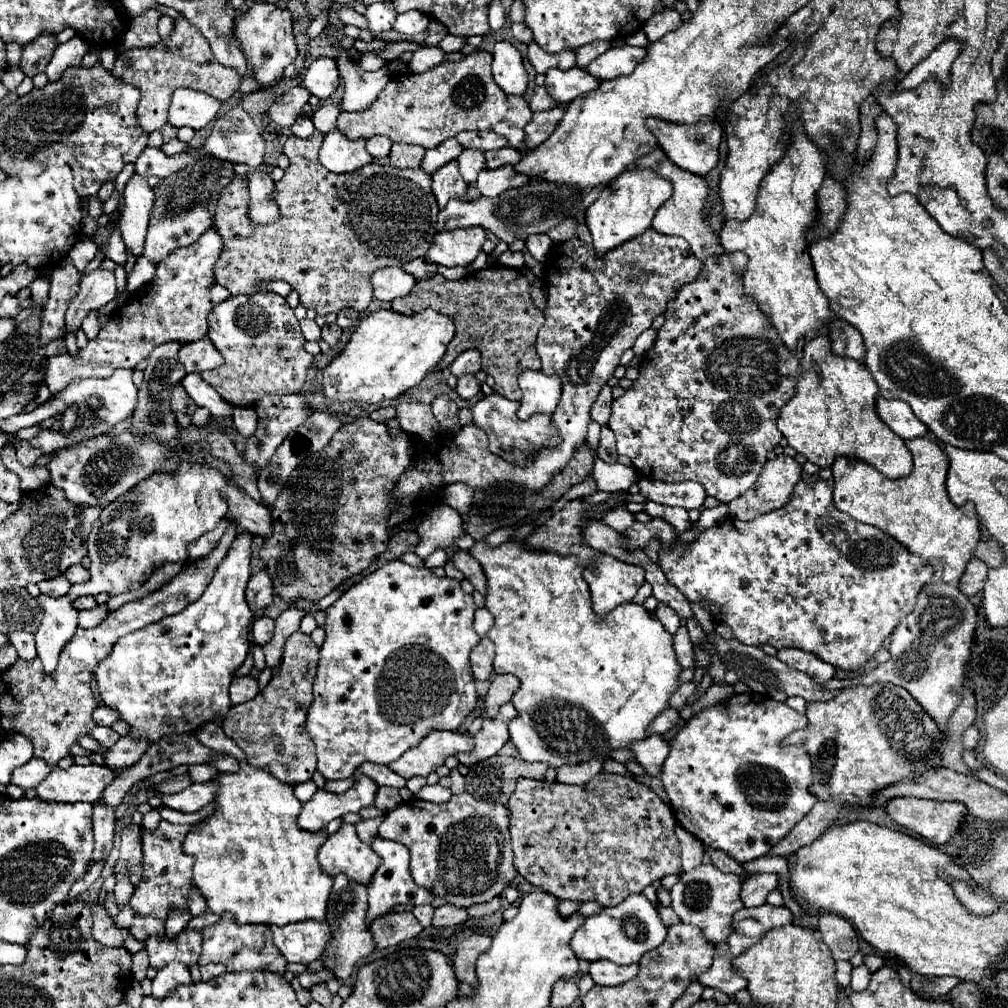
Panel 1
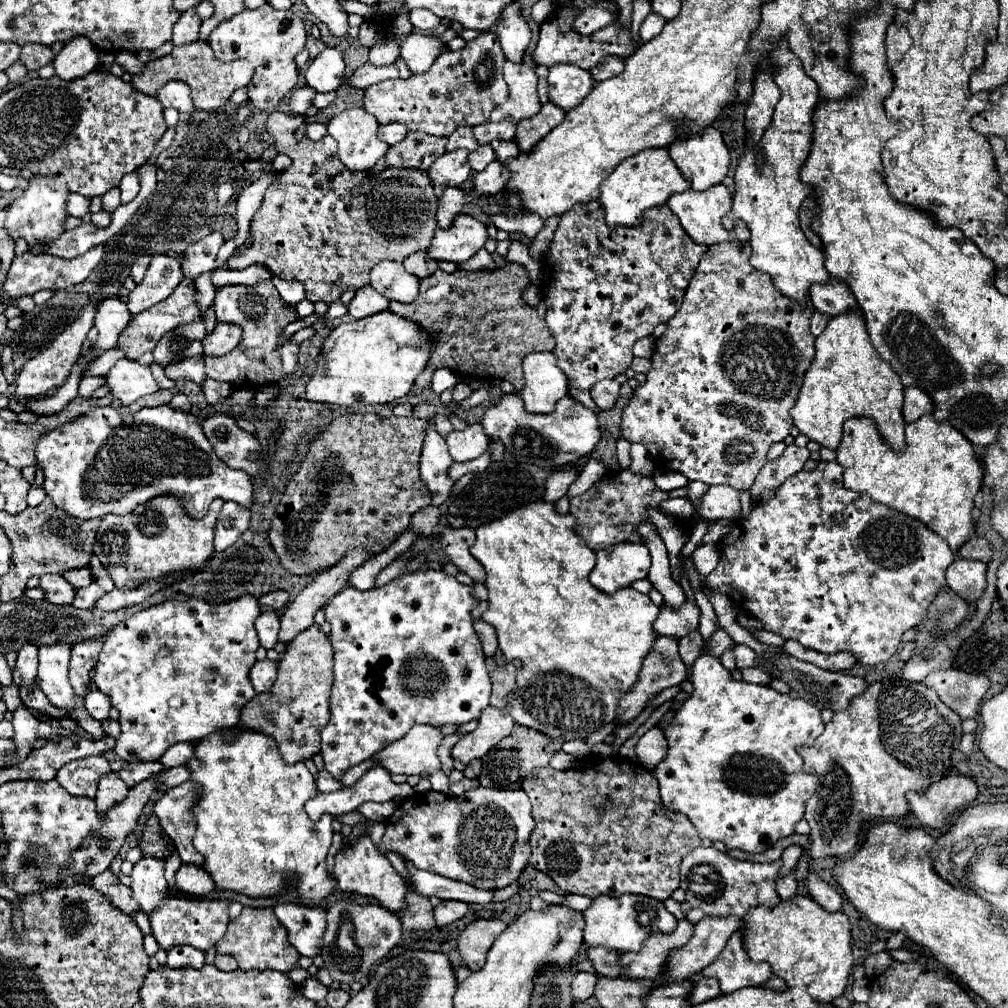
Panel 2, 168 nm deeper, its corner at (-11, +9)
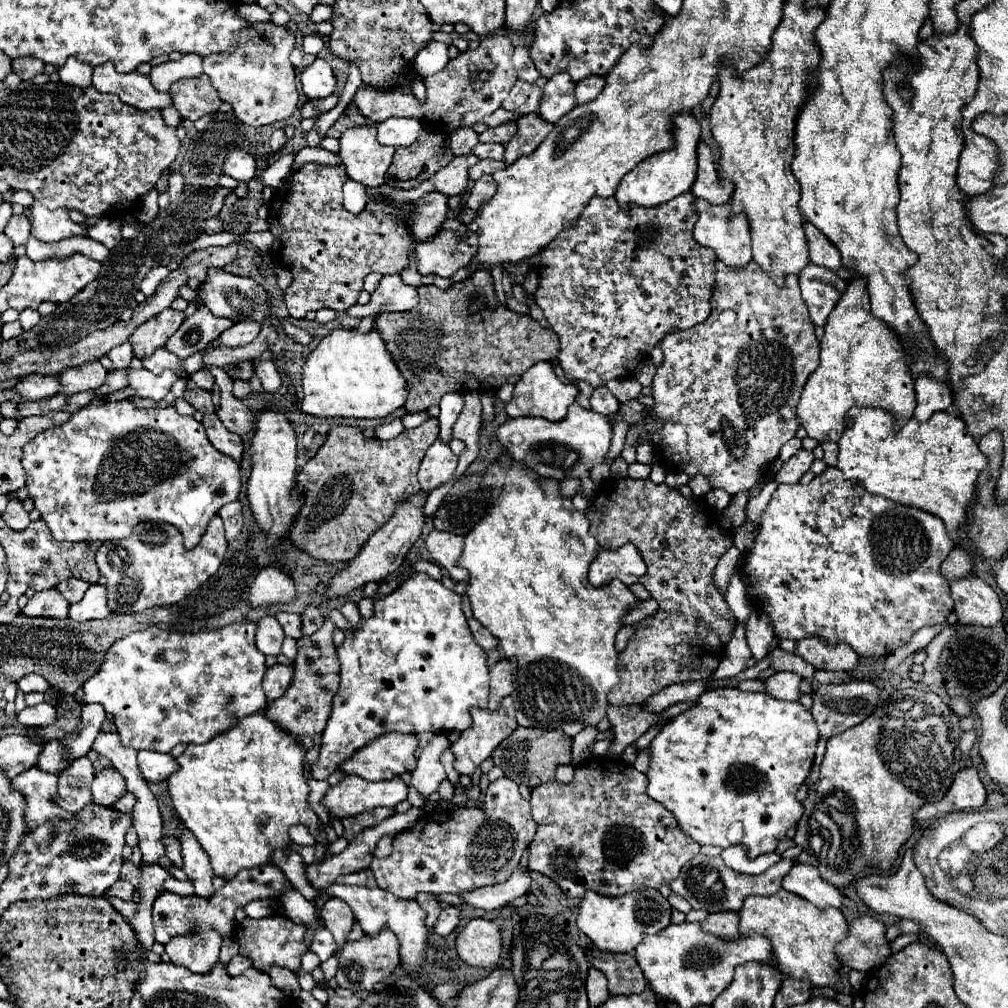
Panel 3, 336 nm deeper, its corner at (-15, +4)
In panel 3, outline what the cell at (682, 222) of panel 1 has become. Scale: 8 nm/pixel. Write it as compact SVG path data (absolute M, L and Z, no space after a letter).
M693 203L693 205L697 207L697 215L699 215L699 221L695 223L695 229L693 229L695 241L699 245L705 245L705 247L713 249L717 259L721 259L725 265L729 265L729 267L735 267L735 265L745 267L753 259L753 255L751 255L750 227L745 213L740 213L730 219L731 207L729 207L729 203L715 205L715 207L709 205L709 203L703 203L703 205Z

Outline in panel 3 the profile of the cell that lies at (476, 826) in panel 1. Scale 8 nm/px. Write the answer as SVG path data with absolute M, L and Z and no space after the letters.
M503 777L493 783L489 783L489 789L485 793L481 807L461 807L461 809L441 809L433 811L421 817L419 823L415 823L411 829L405 829L403 833L395 835L393 839L393 851L387 859L373 859L371 871L377 879L377 885L381 889L391 891L397 897L403 899L415 899L417 893L465 893L473 891L477 887L485 885L497 885L499 881L507 881L511 877L511 869L519 865L523 851L533 841L537 823L531 817L529 801L521 797L519 787L515 781Z

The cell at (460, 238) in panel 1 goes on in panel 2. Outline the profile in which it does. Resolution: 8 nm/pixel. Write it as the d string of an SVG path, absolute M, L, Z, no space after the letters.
M457 214L451 228L435 230L427 258L459 264L481 250L487 238L489 236L483 222L469 214Z

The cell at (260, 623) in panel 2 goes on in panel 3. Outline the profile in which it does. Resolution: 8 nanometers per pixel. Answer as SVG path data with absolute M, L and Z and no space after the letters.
M263 617L257 623L257 649L265 655L279 655L281 653L281 643L283 643L285 635L283 629L279 625L279 621L275 617Z

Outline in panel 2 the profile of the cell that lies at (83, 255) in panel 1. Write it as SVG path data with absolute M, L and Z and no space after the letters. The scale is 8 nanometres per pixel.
M95 246L89 252L75 256L71 260L63 260L57 256L49 256L49 254L41 254L41 256L33 256L29 252L25 252L23 256L15 256L13 264L9 268L7 280L3 284L5 292L11 298L19 298L19 296L33 296L39 290L67 290L73 284L83 282L91 270L99 264L99 260L103 258L103 246Z

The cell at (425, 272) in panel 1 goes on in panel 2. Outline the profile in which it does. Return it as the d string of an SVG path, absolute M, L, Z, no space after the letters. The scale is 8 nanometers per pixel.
M415 252L415 254L411 254L411 256L403 262L403 266L405 266L405 270L407 270L409 274L415 274L417 278L427 278L427 276L431 274L425 252Z

